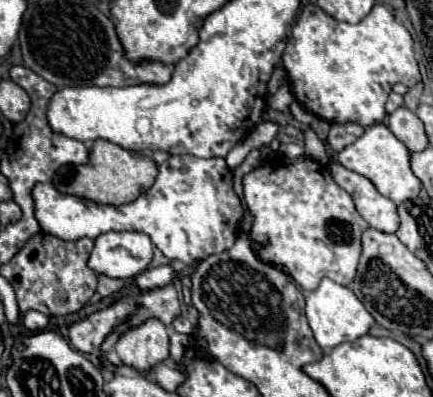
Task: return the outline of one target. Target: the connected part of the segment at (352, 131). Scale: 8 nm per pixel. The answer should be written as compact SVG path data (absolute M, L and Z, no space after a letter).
M334 124L329 130L326 143L334 152L340 152L342 148L358 140L362 134L364 134L364 128L360 124L346 124L346 126Z

